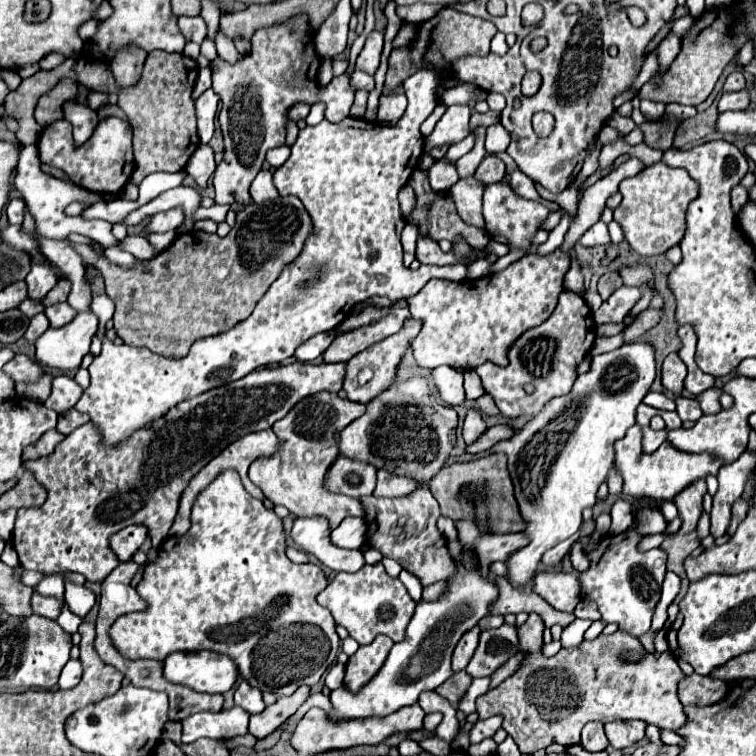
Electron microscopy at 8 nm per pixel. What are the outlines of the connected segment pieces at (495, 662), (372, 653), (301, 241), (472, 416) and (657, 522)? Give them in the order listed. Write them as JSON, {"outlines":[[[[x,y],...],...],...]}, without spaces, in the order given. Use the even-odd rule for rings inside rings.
{"outlines":[[[[501,625],[499,629],[489,629],[481,633],[479,647],[467,665],[471,677],[489,677],[497,667],[501,667],[509,657],[517,653],[519,639],[513,625]]],[[[385,635],[375,637],[373,643],[363,645],[357,649],[355,655],[349,657],[347,661],[347,671],[345,671],[345,687],[351,691],[361,689],[383,665],[383,661],[387,659],[387,653],[391,649],[393,641]]],[[[277,197],[275,201],[251,203],[237,211],[237,223],[223,239],[203,231],[191,231],[179,235],[169,249],[161,251],[151,261],[137,261],[131,269],[111,265],[104,254],[95,253],[87,244],[77,243],[75,251],[81,255],[84,263],[101,271],[105,289],[115,301],[113,321],[123,343],[147,347],[163,357],[185,357],[197,339],[223,333],[225,329],[231,329],[239,321],[247,319],[259,299],[265,295],[265,289],[279,277],[283,267],[301,253],[309,235],[311,219],[303,203],[297,197]]],[[[471,407],[467,411],[467,417],[465,417],[465,423],[463,423],[463,439],[467,445],[471,445],[473,441],[479,439],[479,435],[485,431],[485,421],[483,421],[483,415],[479,409]]],[[[638,509],[635,514],[638,523],[637,531],[643,535],[663,533],[667,527],[666,521],[657,510]]]]}

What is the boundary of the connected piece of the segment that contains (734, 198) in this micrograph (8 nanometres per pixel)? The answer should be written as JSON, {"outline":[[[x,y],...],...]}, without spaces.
{"outline":[[[739,185],[731,193],[731,207],[735,209],[735,217],[739,217],[739,213],[741,213],[745,203],[747,203],[747,189],[743,185]]]}

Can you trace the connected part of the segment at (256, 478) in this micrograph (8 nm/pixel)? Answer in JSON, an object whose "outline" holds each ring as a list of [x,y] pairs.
{"outline":[[[319,391],[299,401],[283,419],[271,429],[281,439],[277,453],[269,457],[257,457],[249,467],[249,479],[269,497],[275,505],[285,505],[293,517],[327,517],[329,527],[335,529],[345,517],[363,517],[365,509],[359,499],[329,493],[323,485],[327,469],[339,457],[339,433],[357,417],[361,417],[365,405],[341,399],[337,393]]]}

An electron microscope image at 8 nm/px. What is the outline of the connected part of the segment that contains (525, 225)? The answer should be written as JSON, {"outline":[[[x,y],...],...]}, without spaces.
{"outline":[[[493,183],[485,187],[483,215],[487,221],[489,235],[495,235],[495,233],[505,235],[511,241],[509,247],[515,249],[515,247],[531,247],[529,239],[539,231],[539,225],[547,219],[549,209],[537,201],[522,198],[505,183]]]}

